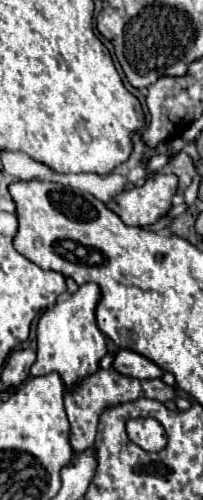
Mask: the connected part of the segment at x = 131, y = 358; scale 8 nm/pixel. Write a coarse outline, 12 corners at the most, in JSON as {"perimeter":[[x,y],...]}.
{"perimeter":[[120,349],[112,365],[122,375],[158,379],[164,373],[136,351]]}

